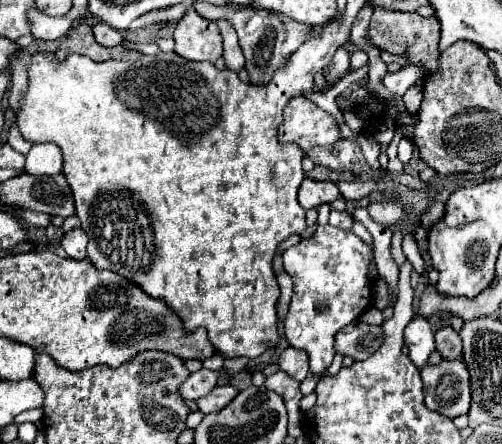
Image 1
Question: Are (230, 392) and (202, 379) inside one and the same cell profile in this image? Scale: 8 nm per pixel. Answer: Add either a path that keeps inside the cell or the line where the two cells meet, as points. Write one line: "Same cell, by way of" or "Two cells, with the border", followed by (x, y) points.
Two cells, with the border (195, 401), (201, 399), (201, 396), (206, 396), (207, 394), (209, 394), (210, 389), (216, 388), (216, 385), (220, 383)

